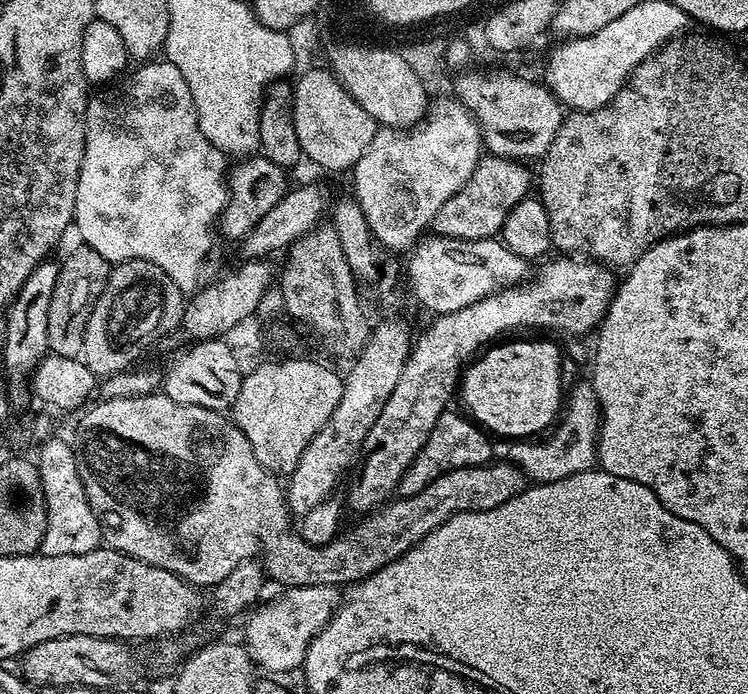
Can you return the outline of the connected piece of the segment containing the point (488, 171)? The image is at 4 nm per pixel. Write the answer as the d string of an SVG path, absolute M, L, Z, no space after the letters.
M481 155L478 166L474 166L474 174L449 200L434 214L430 225L431 231L437 236L458 238L459 240L490 240L493 239L506 222L506 214L518 206L530 195L534 188L534 176L528 173L529 165L509 157Z

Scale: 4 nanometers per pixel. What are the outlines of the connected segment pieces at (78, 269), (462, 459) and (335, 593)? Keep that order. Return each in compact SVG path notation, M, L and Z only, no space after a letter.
M87 246L79 247L65 260L59 261L58 282L54 282L54 294L50 298L50 322L46 325L48 350L51 355L62 358L77 358L81 355L82 342L86 338L86 322L90 322L90 314L113 270L113 265L102 258L98 250Z
M445 410L438 418L434 430L430 430L430 438L426 438L426 446L414 458L414 462L400 479L398 489L400 496L413 496L418 490L426 490L434 478L446 474L450 470L458 470L466 466L482 466L493 459L492 444L489 433L473 422L467 415L459 416L453 410Z
M315 584L289 588L272 602L257 605L244 626L242 637L253 663L262 670L270 671L267 672L270 674L297 671L303 665L310 642L328 624L341 599L342 592L337 585Z

